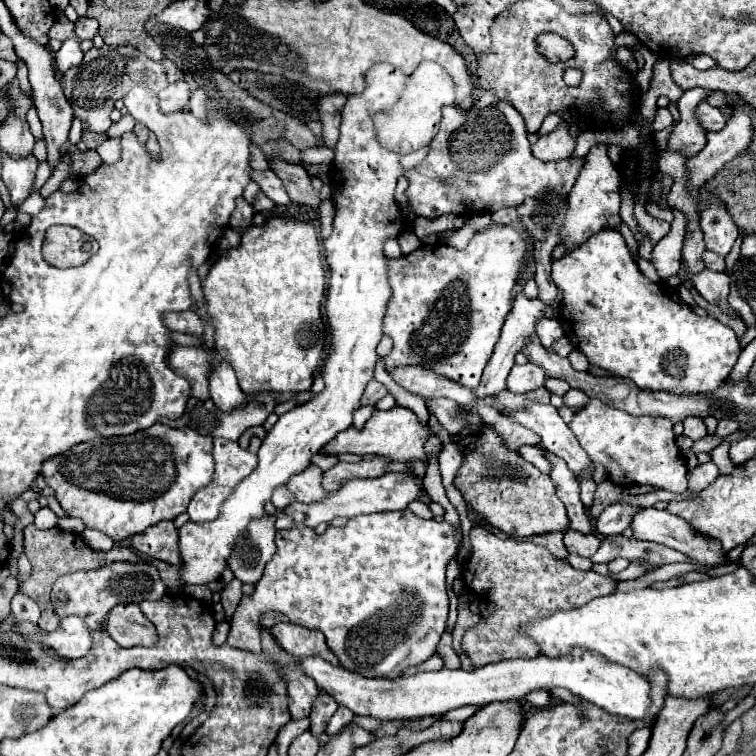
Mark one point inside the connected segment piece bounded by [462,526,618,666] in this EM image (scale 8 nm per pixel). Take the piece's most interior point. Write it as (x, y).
(525, 581)

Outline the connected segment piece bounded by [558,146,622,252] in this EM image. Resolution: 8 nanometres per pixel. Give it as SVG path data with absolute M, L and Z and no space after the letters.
M594 146L588 156L584 158L584 166L580 170L580 176L574 184L574 188L568 194L568 212L564 218L564 224L560 228L560 246L566 248L566 252L574 250L580 242L588 240L592 234L604 228L618 230L622 220L618 216L620 210L620 172L606 156L606 146Z

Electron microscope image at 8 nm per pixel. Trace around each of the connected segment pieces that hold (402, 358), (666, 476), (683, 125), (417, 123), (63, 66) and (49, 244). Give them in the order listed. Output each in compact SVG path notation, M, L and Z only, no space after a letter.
M490 226L474 234L464 250L454 250L444 244L422 244L412 254L398 260L388 260L388 278L392 298L384 316L384 334L394 340L394 348L384 356L386 368L400 368L406 364L434 370L440 376L456 380L468 388L476 388L482 370L492 356L494 344L500 338L500 326L512 308L512 288L520 270L526 264L528 238L516 226Z
M590 398L578 412L574 412L572 422L568 424L580 446L590 458L590 466L578 476L580 500L586 508L592 506L596 482L592 474L602 466L616 486L658 486L676 494L686 492L686 460L676 446L676 436L672 432L672 422L660 416L632 416L622 412L598 398Z
M692 88L682 94L682 98L676 102L680 112L680 122L670 134L667 148L669 150L680 150L686 158L692 154L698 154L704 148L706 142L706 130L696 122L696 106L706 98L704 88Z
M430 60L420 62L420 66L408 78L406 88L400 100L396 102L396 106L390 112L374 114L374 124L380 144L398 154L408 154L430 144L430 140L438 132L438 124L442 118L440 108L446 104L454 104L454 100L456 100L456 88L452 78L446 74L446 70Z
M68 38L62 48L56 52L56 68L60 72L66 72L70 70L72 66L78 66L80 60L82 60L82 48L80 48L80 42L76 38Z
M50 226L44 238L44 260L56 268L80 266L84 264L94 252L98 244L94 238L86 236L78 228L72 226Z

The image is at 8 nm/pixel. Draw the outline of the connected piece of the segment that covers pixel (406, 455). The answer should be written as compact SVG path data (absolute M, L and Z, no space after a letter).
M394 406L386 411L374 409L362 430L356 430L354 426L350 426L348 430L340 432L332 442L328 442L324 448L328 450L328 454L344 454L344 452L352 452L360 456L378 454L378 456L388 456L398 462L410 462L410 460L428 462L430 456L424 450L424 444L428 442L428 438L438 438L438 434L432 430L430 424L422 424L412 410Z

